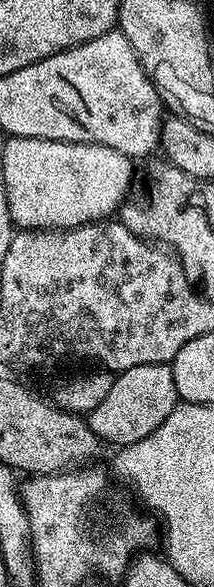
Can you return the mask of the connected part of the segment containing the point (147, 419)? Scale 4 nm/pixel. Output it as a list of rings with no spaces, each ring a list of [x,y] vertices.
[[[171,363],[134,366],[130,370],[119,373],[113,379],[110,394],[106,394],[106,398],[102,398],[102,402],[98,402],[98,406],[94,406],[94,410],[87,413],[86,419],[90,430],[94,430],[96,437],[105,445],[123,446],[142,442],[142,438],[154,434],[154,430],[158,430],[158,426],[162,426],[162,422],[166,422],[166,418],[170,418],[170,414],[176,409],[177,403],[178,397],[174,386]]]

